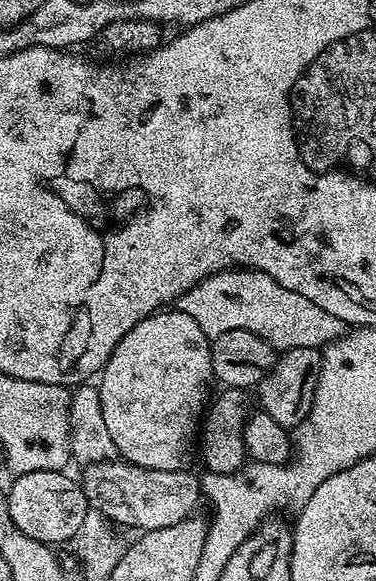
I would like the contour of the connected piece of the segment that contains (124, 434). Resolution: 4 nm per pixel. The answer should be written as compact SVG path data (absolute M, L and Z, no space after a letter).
M160 310L137 322L137 326L133 326L133 330L117 342L97 380L106 429L116 444L118 455L130 464L145 466L149 470L184 471L188 467L187 459L191 451L197 448L201 421L209 404L207 387L210 384L213 384L211 340L201 326L189 318L189 314L178 310Z

